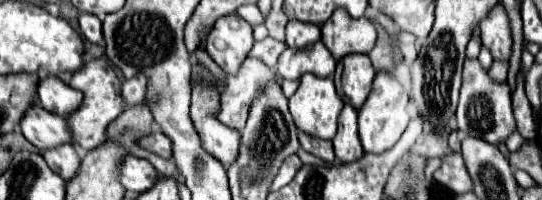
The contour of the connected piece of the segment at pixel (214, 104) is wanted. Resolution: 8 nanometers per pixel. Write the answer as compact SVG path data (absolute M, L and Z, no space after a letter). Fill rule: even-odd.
M191 84L191 120L201 136L203 148L223 166L229 166L239 152L239 132L217 120L219 96L209 84Z

